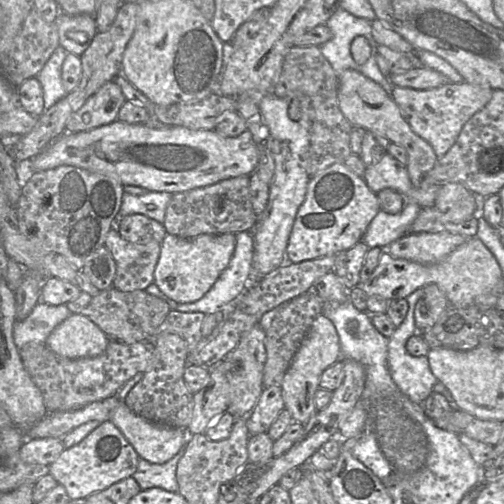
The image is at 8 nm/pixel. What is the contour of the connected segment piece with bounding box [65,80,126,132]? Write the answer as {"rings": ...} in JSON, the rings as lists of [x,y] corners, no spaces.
{"rings":[[[115,80],[103,84],[74,112],[65,125],[66,132],[82,132],[117,121],[126,99]]]}

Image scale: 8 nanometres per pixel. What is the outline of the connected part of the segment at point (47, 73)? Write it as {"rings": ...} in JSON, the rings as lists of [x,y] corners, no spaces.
{"rings":[[[58,47],[37,74],[43,90],[44,109],[48,109],[67,95],[62,83],[62,65],[69,53]]]}

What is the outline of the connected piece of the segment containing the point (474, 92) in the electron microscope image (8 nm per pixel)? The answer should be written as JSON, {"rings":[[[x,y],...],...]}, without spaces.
{"rings":[[[464,81],[426,90],[394,87],[390,96],[398,105],[412,131],[432,146],[439,159],[456,142],[464,124],[488,104],[493,92],[494,90],[490,87],[473,85]]]}

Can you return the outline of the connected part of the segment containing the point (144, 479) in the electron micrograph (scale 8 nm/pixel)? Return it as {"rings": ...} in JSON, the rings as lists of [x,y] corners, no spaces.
{"rings":[[[185,447],[170,460],[163,464],[150,463],[139,457],[137,469],[132,475],[142,490],[151,488],[161,488],[169,492],[178,492],[178,482],[176,478],[177,465],[185,452]]]}

